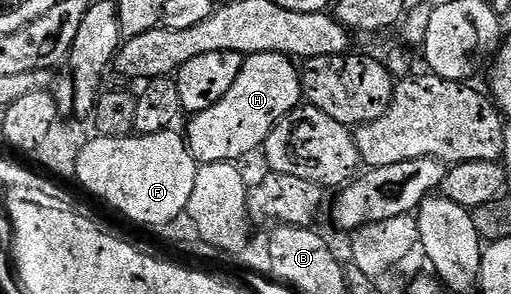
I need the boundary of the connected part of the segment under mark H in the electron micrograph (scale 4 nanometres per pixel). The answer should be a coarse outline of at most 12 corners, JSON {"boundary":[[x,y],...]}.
{"boundary":[[258,53],[188,120],[197,164],[240,161],[302,103],[289,56]]}

